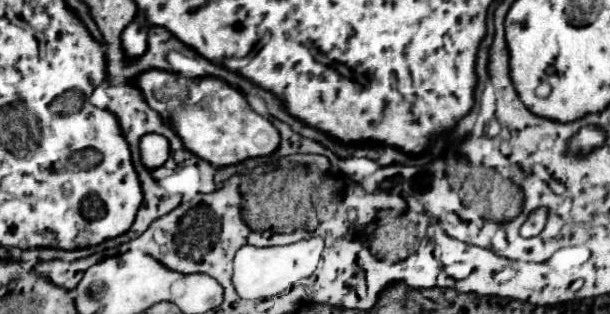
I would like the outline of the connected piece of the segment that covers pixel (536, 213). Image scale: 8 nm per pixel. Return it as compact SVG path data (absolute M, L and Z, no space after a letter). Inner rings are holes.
M537 207L529 213L527 221L521 225L521 235L523 237L533 237L533 235L539 235L545 227L545 221L547 221L547 207Z

